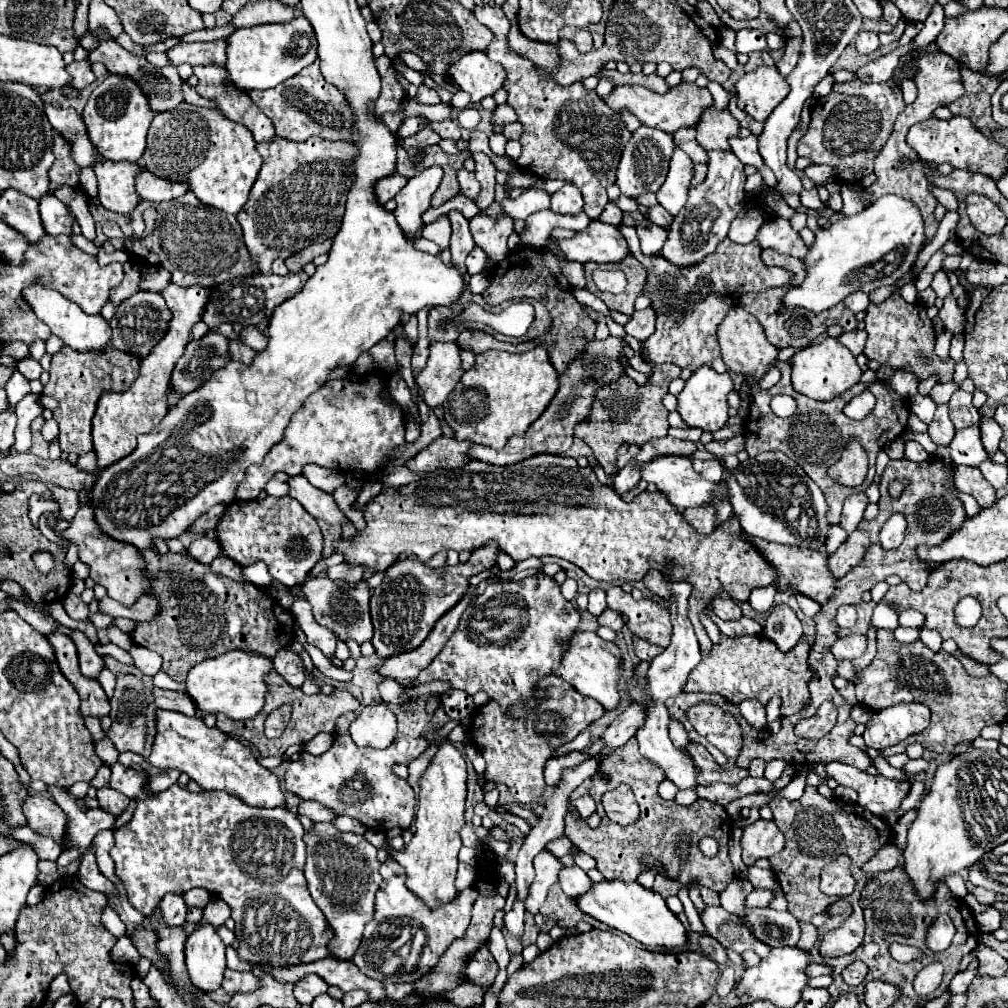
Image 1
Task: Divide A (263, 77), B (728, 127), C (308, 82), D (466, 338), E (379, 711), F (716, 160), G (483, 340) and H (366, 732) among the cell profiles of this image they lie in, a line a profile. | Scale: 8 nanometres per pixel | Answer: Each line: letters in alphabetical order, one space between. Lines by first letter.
A
B
C
D G
E H
F

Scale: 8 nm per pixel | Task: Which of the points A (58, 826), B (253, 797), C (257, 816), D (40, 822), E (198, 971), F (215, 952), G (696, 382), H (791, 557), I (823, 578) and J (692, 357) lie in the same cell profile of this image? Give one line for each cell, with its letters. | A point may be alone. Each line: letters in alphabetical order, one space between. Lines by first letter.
A D
B
C
E F
G
H I
J

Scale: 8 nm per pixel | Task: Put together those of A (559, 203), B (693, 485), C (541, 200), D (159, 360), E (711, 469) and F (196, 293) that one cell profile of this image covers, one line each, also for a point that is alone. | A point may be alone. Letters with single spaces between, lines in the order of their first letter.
A
B
C
D F
E

